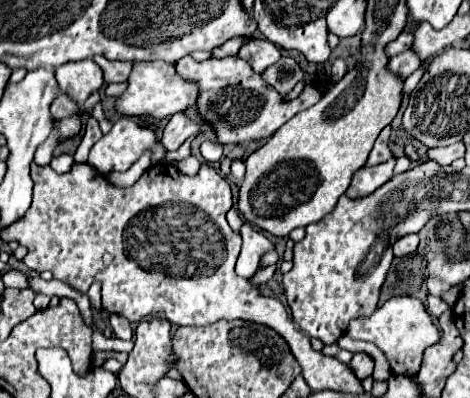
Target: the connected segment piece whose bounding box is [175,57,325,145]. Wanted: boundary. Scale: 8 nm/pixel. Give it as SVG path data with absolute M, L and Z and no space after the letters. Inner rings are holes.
M183 57L175 65L177 75L193 81L199 87L199 97L195 109L201 119L205 119L217 135L221 145L247 145L269 139L283 123L287 123L295 113L315 105L323 93L323 81L313 81L307 85L297 99L283 99L271 85L261 79L259 73L251 69L245 59L239 57L223 57L223 59L207 59L193 61L191 57Z

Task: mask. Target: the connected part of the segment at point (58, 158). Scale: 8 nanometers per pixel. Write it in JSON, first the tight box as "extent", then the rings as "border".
{"extent":[53,155,73,173],"border":[[[55,155],[53,157],[53,171],[57,171],[57,173],[69,171],[71,165],[73,165],[73,157],[71,155]]]}

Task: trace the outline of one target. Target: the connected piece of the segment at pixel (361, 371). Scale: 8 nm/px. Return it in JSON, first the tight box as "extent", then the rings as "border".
{"extent":[351,353,373,377],"border":[[[353,353],[351,359],[351,369],[357,373],[357,377],[369,377],[373,373],[373,357],[367,353]]]}

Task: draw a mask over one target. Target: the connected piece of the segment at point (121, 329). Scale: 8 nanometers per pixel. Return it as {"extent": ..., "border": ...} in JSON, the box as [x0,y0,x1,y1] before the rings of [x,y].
{"extent":[109,314,133,339],"border":[[[111,314],[109,322],[111,327],[113,327],[113,333],[115,333],[119,339],[131,339],[133,329],[131,329],[131,323],[129,323],[129,321],[125,321],[125,317]]]}

